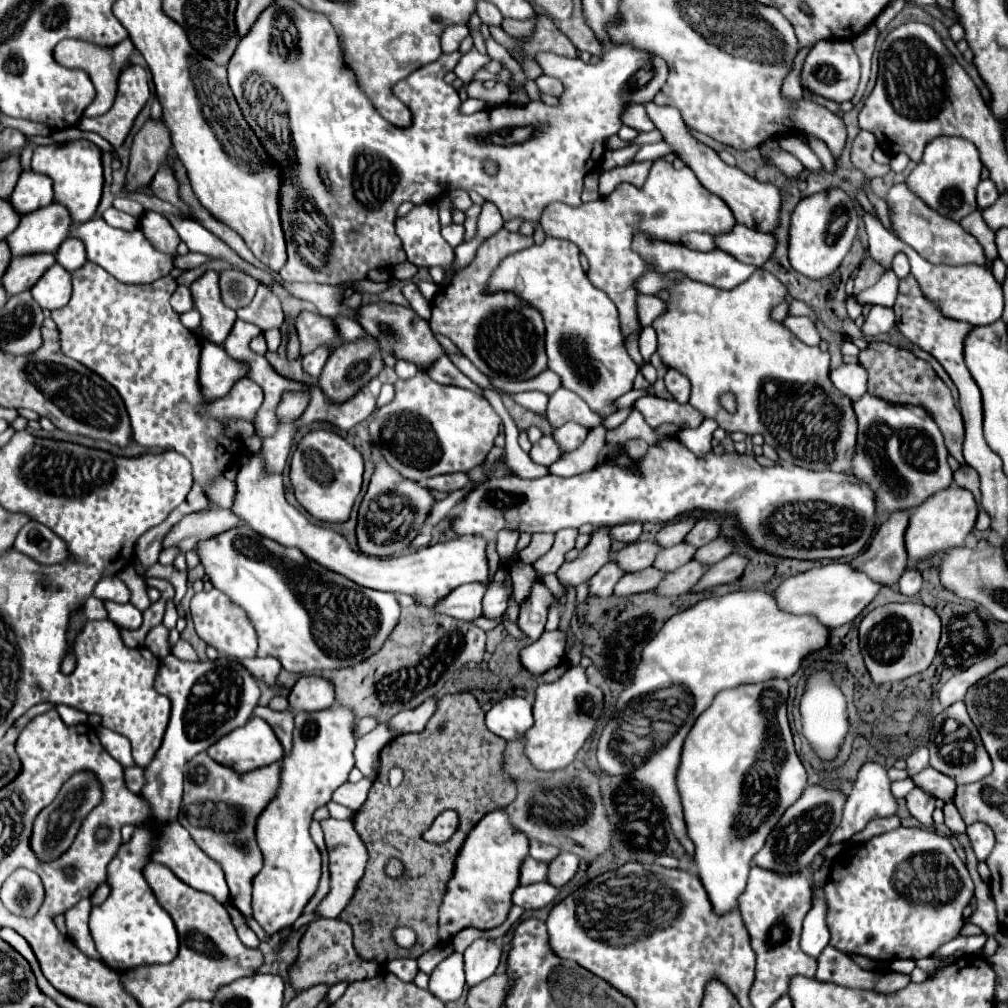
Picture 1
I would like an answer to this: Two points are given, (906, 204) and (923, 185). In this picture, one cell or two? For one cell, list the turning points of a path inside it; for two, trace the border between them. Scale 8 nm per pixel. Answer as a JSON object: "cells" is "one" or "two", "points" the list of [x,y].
{"cells":"two","points":[[902,179],[907,188],[909,188],[910,193],[913,193],[914,197],[920,198],[931,210],[935,210],[942,217],[947,217],[960,223]]}

